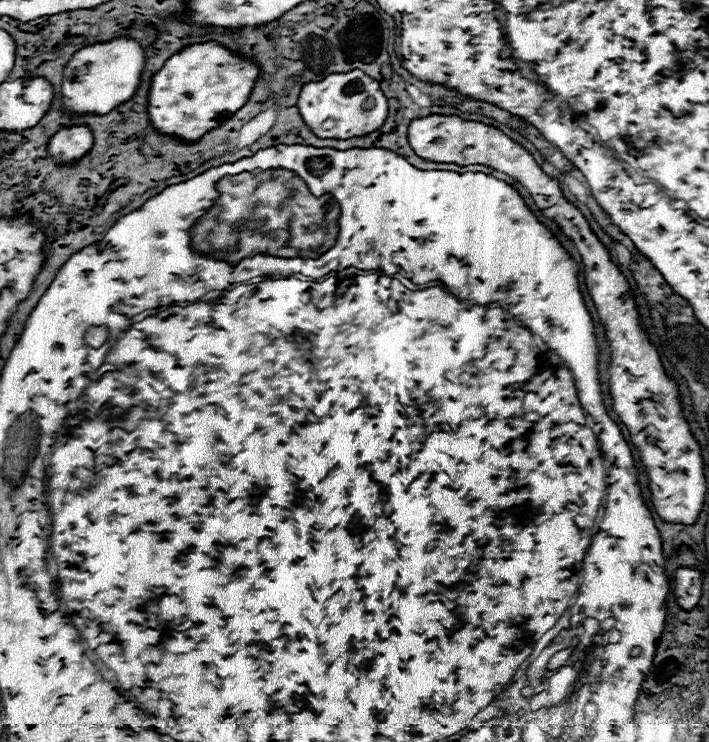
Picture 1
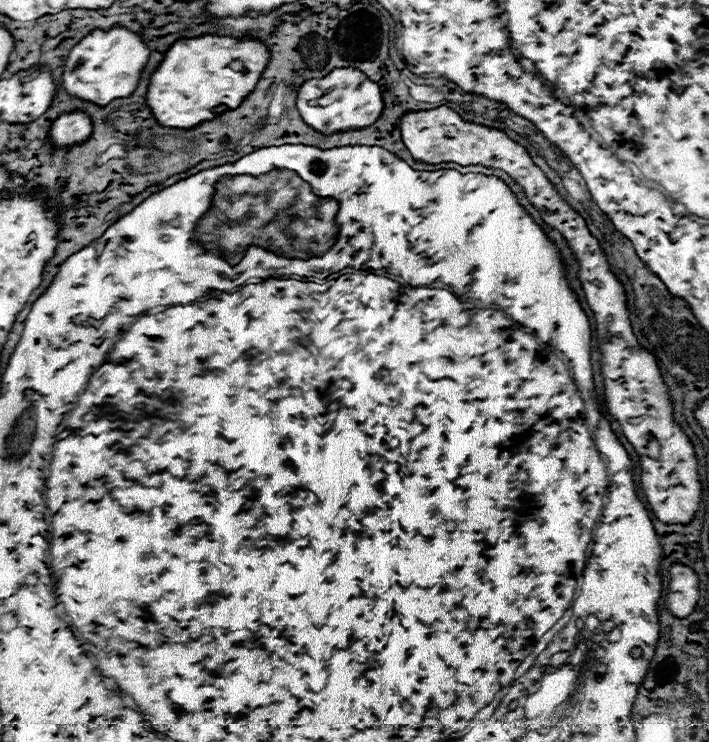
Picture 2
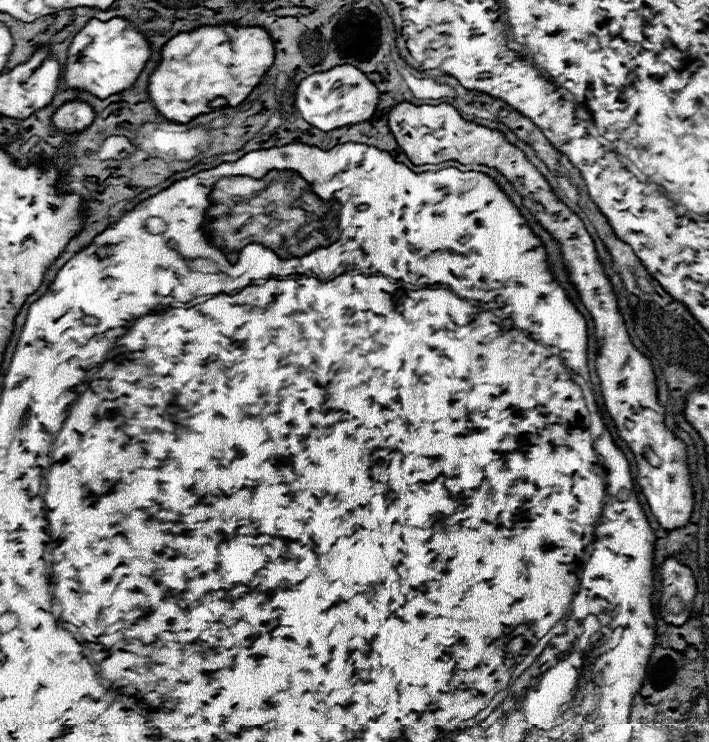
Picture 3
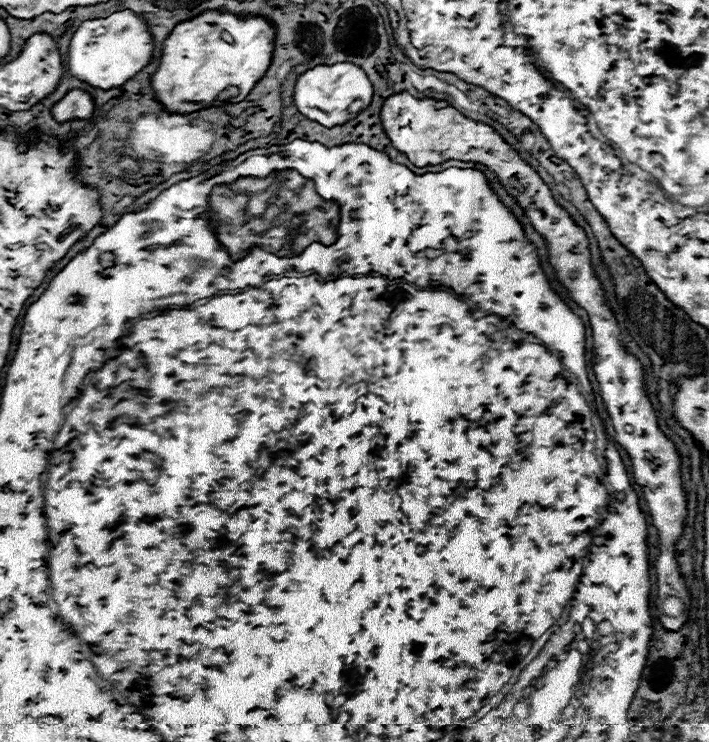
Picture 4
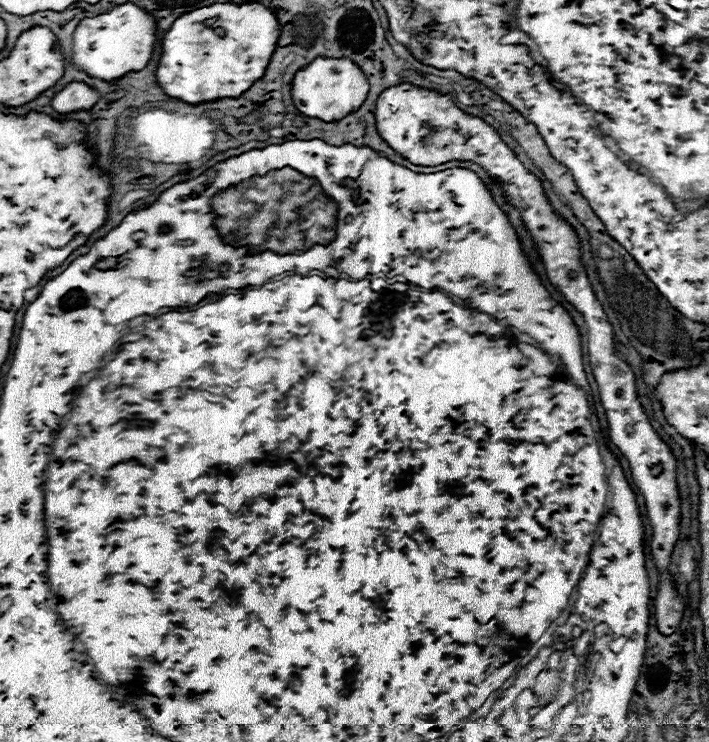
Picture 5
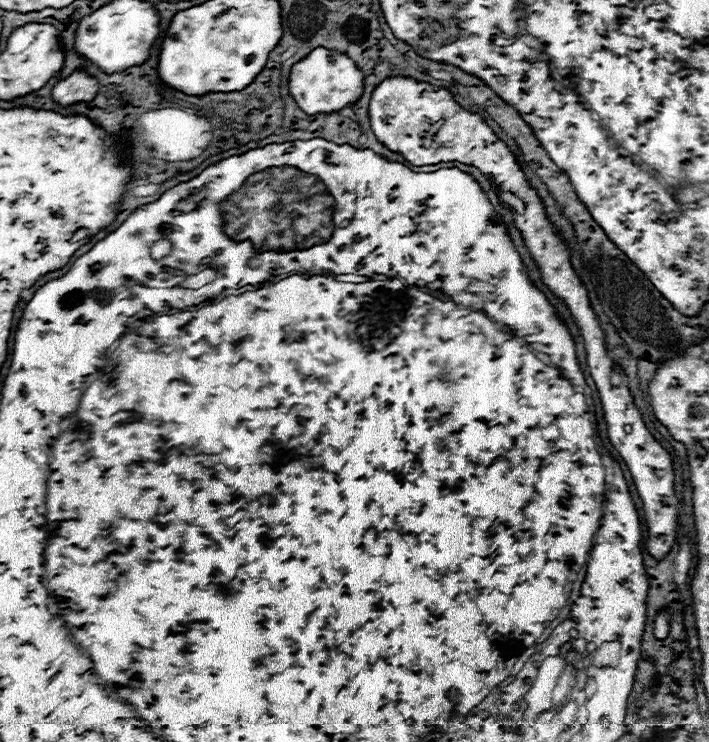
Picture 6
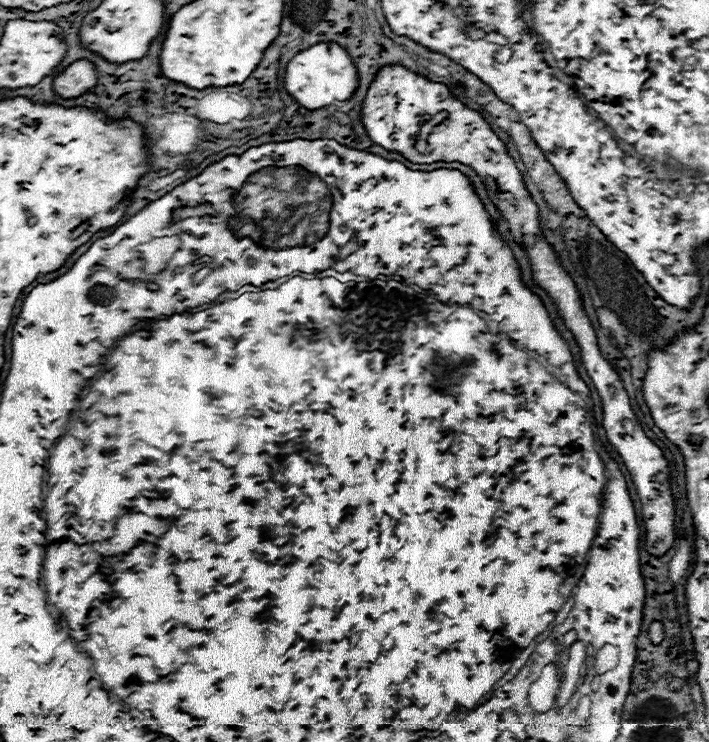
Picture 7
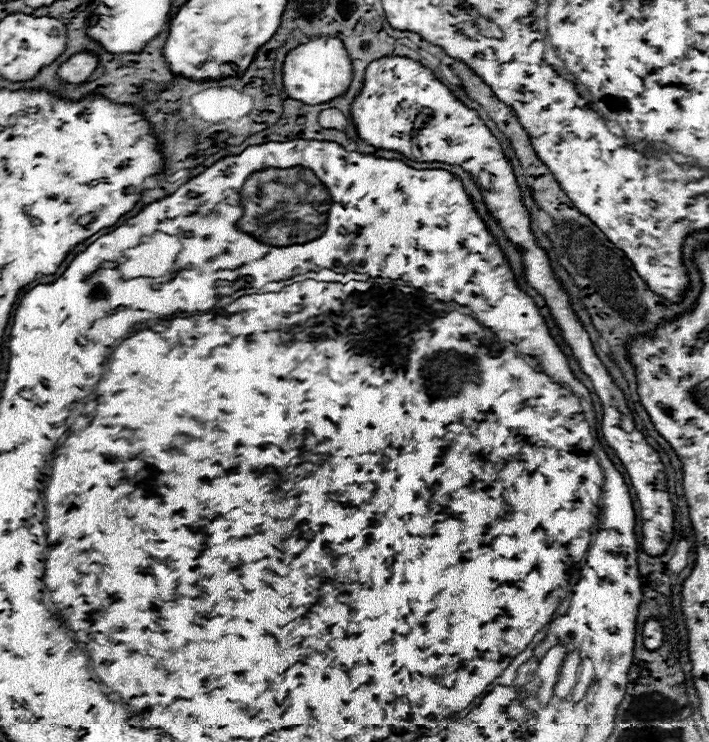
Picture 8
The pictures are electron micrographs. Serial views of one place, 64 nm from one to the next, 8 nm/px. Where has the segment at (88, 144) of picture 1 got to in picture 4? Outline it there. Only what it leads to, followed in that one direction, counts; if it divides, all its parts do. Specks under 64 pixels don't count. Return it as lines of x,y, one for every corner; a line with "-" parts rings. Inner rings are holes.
70,90
60,102
52,106
52,114
58,122
70,120
70,118
90,118
94,112
94,100
84,90

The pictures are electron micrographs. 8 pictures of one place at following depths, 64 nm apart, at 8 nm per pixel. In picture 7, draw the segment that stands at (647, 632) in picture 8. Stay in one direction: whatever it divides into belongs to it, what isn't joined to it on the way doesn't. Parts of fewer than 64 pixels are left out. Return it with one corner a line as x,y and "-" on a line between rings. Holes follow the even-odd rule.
653,621
652,624
650,624
650,628
648,628
648,638
650,638
652,644
660,644
660,642
662,642
662,638
664,638
664,626
662,626
662,622

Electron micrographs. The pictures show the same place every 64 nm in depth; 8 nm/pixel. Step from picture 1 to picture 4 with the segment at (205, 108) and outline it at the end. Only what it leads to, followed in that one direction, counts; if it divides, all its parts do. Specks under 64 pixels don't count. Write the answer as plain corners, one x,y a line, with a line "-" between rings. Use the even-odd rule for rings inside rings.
206,10
190,20
184,20
174,26
174,32
162,42
162,60
158,70
152,76
152,88
156,92
156,100
164,104
170,112
194,112
206,106
216,104
220,92
228,88
236,88
238,94
230,98
230,102
244,100
254,84
266,74
272,54
274,54
274,40
276,40
276,26
274,22
266,20
264,16
234,16
232,12
222,10

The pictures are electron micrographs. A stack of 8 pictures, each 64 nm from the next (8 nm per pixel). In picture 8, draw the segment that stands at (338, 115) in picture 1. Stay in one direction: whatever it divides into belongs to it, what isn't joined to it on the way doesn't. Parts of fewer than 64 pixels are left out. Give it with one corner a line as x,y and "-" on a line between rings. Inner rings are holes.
314,36
286,54
282,66
282,80
286,94
294,96
294,100
302,100
304,104
322,104
346,92
348,84
352,82
352,60
342,40

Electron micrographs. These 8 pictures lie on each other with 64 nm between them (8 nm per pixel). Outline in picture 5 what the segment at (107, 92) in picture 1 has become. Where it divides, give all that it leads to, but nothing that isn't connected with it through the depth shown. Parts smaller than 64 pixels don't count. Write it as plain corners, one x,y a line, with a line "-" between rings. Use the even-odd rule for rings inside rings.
132,2
118,4
112,10
86,18
78,24
72,38
72,62
90,76
118,80
126,72
142,70
148,64
154,44
158,42
156,32
156,20
150,12

